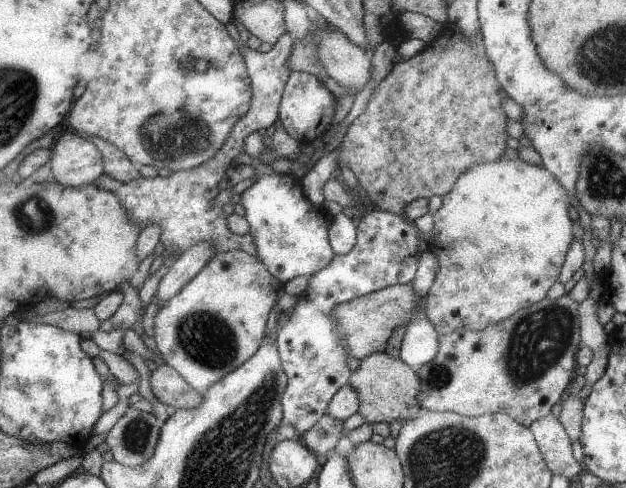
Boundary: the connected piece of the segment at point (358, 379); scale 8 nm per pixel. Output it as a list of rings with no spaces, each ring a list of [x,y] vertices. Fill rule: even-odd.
[[[385,351],[360,360],[358,368],[351,371],[347,385],[355,388],[359,396],[358,412],[371,426],[381,422],[390,424],[398,418],[404,422],[408,420],[409,415],[420,410],[417,405],[420,392],[418,373],[399,358],[386,354]]]

